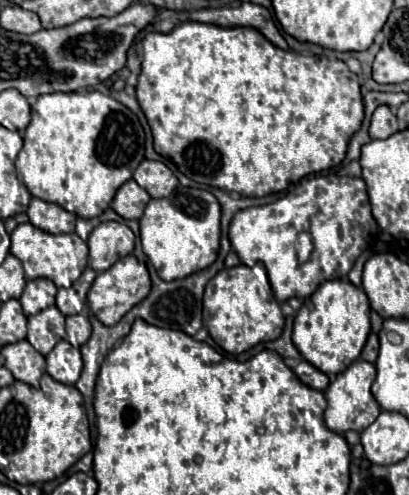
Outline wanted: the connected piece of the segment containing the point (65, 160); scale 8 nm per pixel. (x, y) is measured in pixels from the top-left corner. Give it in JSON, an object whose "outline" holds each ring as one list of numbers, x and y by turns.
{"outline":[[98,91,40,95,32,105,32,121,24,133,24,147,18,153,16,171,20,181,34,197,56,203,76,217,92,219,104,213,110,207,118,187,132,179,130,169,138,167,138,163,144,159,144,141,146,135,138,117,108,95]]}

